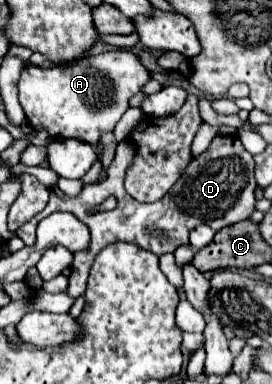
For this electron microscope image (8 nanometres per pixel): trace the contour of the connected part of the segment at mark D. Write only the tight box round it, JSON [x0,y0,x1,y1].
[16,135,256,297]

